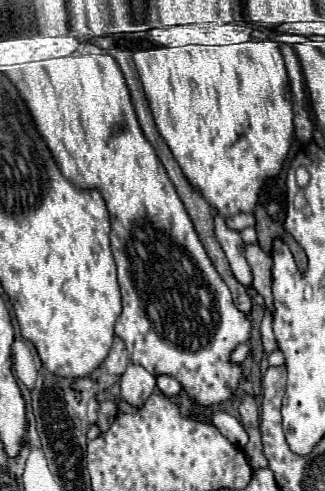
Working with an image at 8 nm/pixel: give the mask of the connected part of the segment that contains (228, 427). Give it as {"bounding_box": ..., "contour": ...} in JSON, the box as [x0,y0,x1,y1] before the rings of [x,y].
{"bounding_box":[212,411,248,449],"contour":[[[218,411],[218,413],[212,415],[212,423],[214,423],[214,427],[216,427],[226,439],[230,439],[236,447],[242,449],[242,447],[248,443],[248,435],[246,435],[244,427],[242,427],[240,421],[234,419],[232,415]]]}

